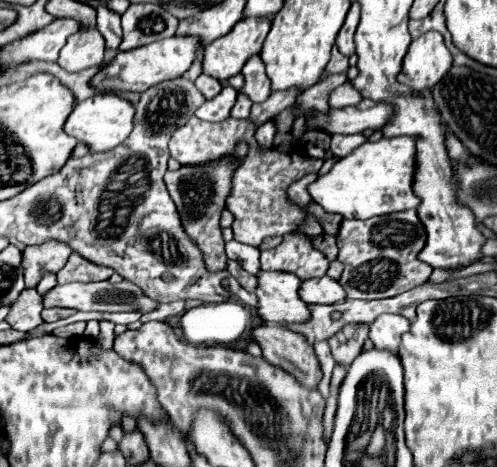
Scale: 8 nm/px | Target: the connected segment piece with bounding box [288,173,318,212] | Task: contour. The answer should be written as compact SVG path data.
M312 173L300 178L298 182L294 182L288 188L288 198L292 198L292 202L300 206L305 212L307 207L312 203L312 198L308 196L308 185L311 184L318 177L317 173Z

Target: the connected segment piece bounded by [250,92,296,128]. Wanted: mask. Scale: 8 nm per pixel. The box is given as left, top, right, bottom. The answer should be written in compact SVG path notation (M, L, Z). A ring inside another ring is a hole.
M274 92L268 100L252 106L252 112L250 112L252 124L260 128L262 124L274 120L284 108L292 106L294 100L296 100L296 92Z

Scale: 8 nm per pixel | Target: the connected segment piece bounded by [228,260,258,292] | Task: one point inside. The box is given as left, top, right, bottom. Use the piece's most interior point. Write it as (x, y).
(247, 281)

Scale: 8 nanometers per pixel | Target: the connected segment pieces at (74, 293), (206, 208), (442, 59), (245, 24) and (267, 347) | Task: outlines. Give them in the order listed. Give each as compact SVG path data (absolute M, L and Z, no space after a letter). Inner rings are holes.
M126 280L118 282L118 284L110 284L106 282L72 282L72 284L64 284L64 286L56 286L52 288L46 296L44 296L44 308L72 308L72 310L84 310L84 312L150 312L156 308L154 300L148 300L148 296L144 296L144 292L140 292L140 288L128 284Z
M238 142L234 152L222 160L212 160L204 164L186 164L174 172L168 170L164 174L166 188L182 220L182 228L190 236L190 240L200 248L202 260L208 272L222 272L228 262L226 252L224 252L220 214L226 208L226 198L232 190L232 176L234 176L234 170L238 168L238 160L242 160L246 154L248 154L248 144Z
M430 30L410 44L408 54L404 58L404 76L400 76L400 80L404 80L404 84L412 84L412 88L432 88L448 72L450 66L452 66L452 54L444 46L442 34Z
M244 18L240 20L226 36L214 40L204 48L204 74L214 76L220 82L226 82L230 76L236 76L244 62L258 54L266 34L270 32L270 18ZM260 30L260 46L258 46Z
M260 324L252 328L252 340L262 348L262 358L274 366L280 366L292 374L302 386L316 388L322 372L310 344L304 344L304 336L296 336L284 326Z

